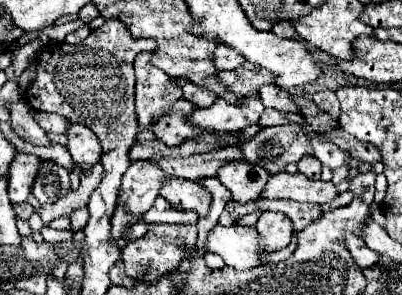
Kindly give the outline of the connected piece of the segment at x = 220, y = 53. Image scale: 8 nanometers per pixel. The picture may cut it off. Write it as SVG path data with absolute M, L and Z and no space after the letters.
M218 45L216 47L216 53L214 53L214 65L216 65L216 69L220 69L220 71L222 69L236 69L244 61L246 59L238 51L234 51L232 47L228 47L228 45Z

